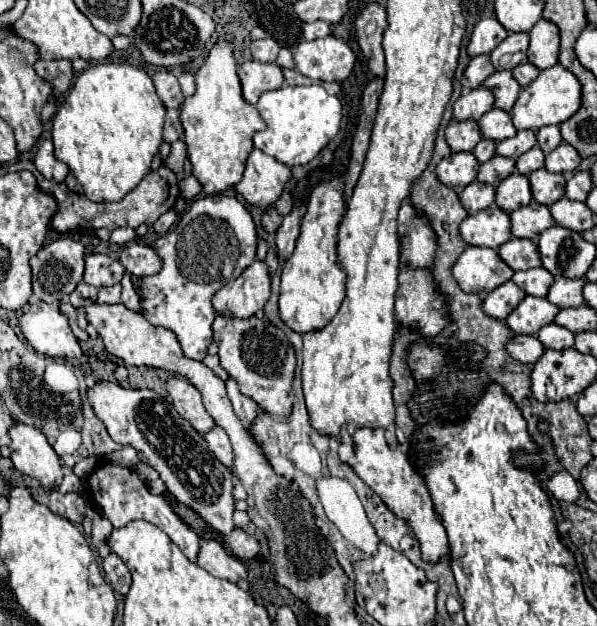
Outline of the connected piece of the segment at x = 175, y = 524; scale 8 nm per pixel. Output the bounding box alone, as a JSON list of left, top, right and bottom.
[88,462,200,562]

